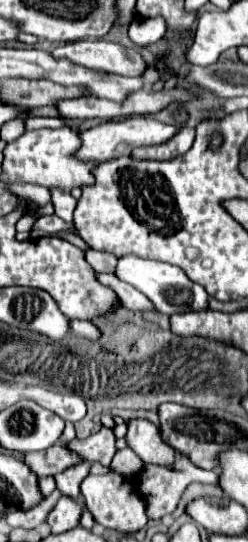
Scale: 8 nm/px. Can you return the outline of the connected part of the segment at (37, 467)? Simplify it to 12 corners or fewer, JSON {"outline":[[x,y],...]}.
{"outline":[[62,444],[28,452],[24,462],[38,476],[56,476],[78,464]]}

